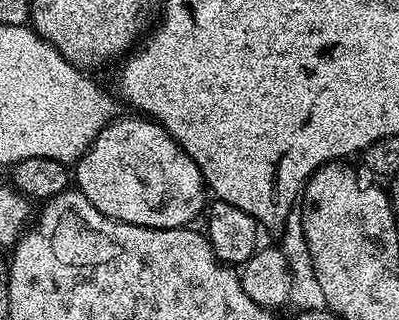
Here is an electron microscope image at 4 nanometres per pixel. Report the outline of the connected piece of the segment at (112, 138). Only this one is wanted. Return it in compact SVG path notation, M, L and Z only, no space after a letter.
M118 118L105 126L86 153L77 160L76 170L74 168L75 183L78 182L79 191L86 194L96 209L115 220L141 225L143 228L187 227L201 211L201 214L205 211L208 187L200 167L160 124L154 120L138 118Z

